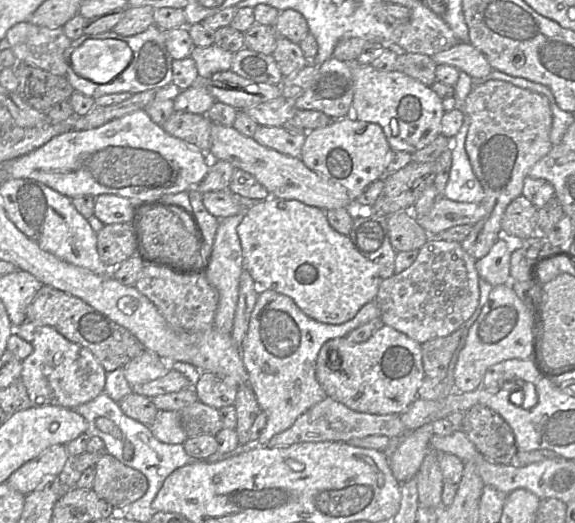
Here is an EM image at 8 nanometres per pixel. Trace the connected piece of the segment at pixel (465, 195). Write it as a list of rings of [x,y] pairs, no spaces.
[[[464,115],[464,122],[452,139],[451,167],[443,196],[452,201],[481,203],[484,199],[484,190],[477,181],[465,150],[468,129],[469,121]]]

